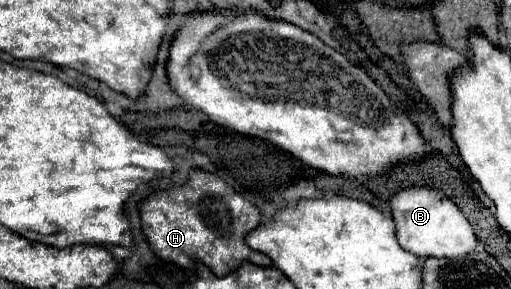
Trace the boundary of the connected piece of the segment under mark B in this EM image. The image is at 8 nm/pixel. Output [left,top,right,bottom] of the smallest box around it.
[389,186,477,258]

